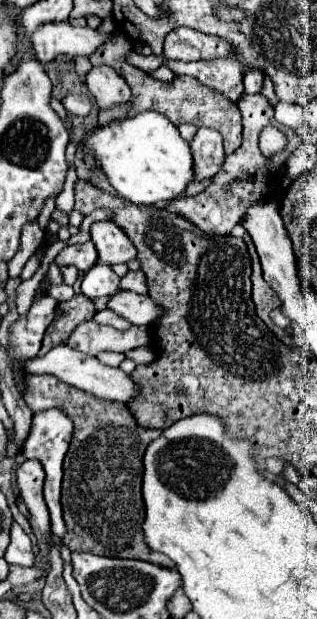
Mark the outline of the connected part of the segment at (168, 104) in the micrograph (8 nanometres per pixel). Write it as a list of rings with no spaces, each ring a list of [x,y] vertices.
[[[116,32],[116,36],[112,36],[112,40],[106,40],[90,56],[91,64],[112,64],[128,80],[128,86],[132,88],[132,98],[134,98],[134,106],[132,106],[130,114],[136,114],[136,112],[142,112],[142,110],[156,110],[156,112],[166,114],[172,120],[172,124],[176,124],[176,126],[188,122],[188,124],[196,124],[196,126],[204,126],[204,128],[214,128],[224,138],[226,154],[232,154],[242,144],[240,110],[230,100],[226,100],[218,90],[202,86],[192,76],[176,76],[172,82],[156,80],[156,78],[148,76],[144,70],[136,68],[134,64],[130,64],[126,60],[130,52],[132,52],[130,38],[126,34]]]

